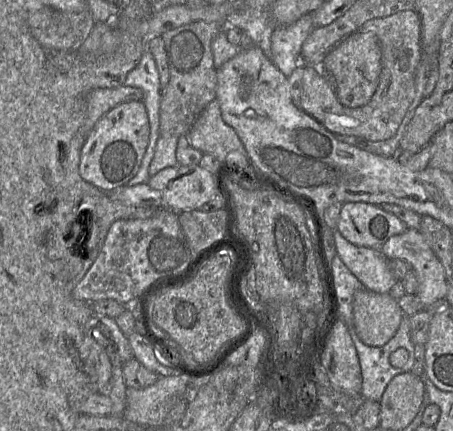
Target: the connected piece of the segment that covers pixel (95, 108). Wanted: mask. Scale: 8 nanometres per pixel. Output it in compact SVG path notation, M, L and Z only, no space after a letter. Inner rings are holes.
M125 85L117 88L100 88L91 91L87 95L87 114L84 122L85 137L94 128L97 121L110 109L121 103L142 101L142 99L142 90Z

